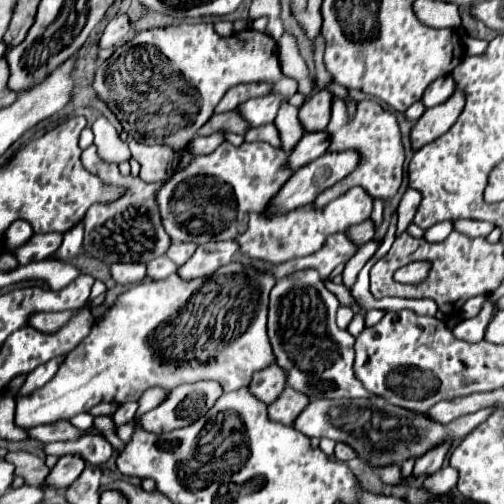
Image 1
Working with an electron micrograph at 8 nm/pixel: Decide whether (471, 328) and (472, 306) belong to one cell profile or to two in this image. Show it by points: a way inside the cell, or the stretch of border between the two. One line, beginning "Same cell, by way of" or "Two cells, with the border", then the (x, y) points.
Two cells, with the border (463, 320), (476, 317), (476, 315), (478, 315), (478, 313), (480, 313), (480, 311), (482, 310), (486, 297)

